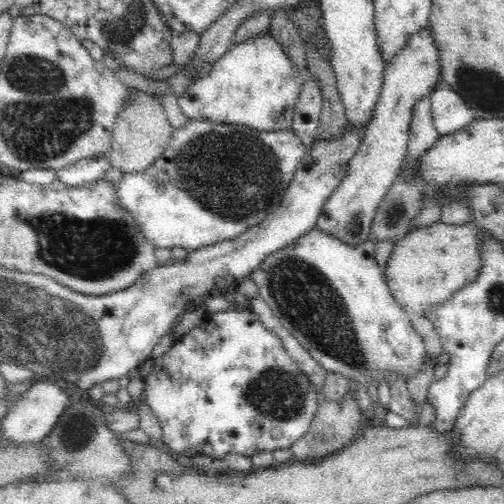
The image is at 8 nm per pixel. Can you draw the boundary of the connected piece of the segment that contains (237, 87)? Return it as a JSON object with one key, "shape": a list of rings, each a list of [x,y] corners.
{"shape":[[[270,34],[246,40],[231,46],[222,58],[211,64],[211,70],[204,78],[194,79],[190,87],[177,98],[186,120],[205,120],[212,124],[244,126],[260,132],[282,131],[292,125],[293,106],[302,84],[306,82],[305,71],[296,69],[290,57]]]}

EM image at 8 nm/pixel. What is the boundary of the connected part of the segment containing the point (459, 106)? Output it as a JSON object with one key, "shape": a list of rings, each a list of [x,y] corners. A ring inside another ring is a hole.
{"shape":[[[439,81],[431,99],[431,117],[439,135],[449,135],[466,128],[475,119],[475,114],[458,92],[450,84]]]}

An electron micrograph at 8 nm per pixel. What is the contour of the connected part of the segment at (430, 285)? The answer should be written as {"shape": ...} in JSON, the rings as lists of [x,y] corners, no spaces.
{"shape":[[[436,220],[409,232],[394,244],[384,269],[385,281],[396,303],[411,316],[424,316],[430,305],[446,300],[459,288],[476,280],[482,261],[482,242],[489,230],[476,220],[466,224],[447,224]]]}

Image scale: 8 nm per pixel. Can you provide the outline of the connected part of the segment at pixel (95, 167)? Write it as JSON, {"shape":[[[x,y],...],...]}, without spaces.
{"shape":[[[86,158],[55,171],[56,179],[68,188],[87,188],[110,170],[108,158]]]}

